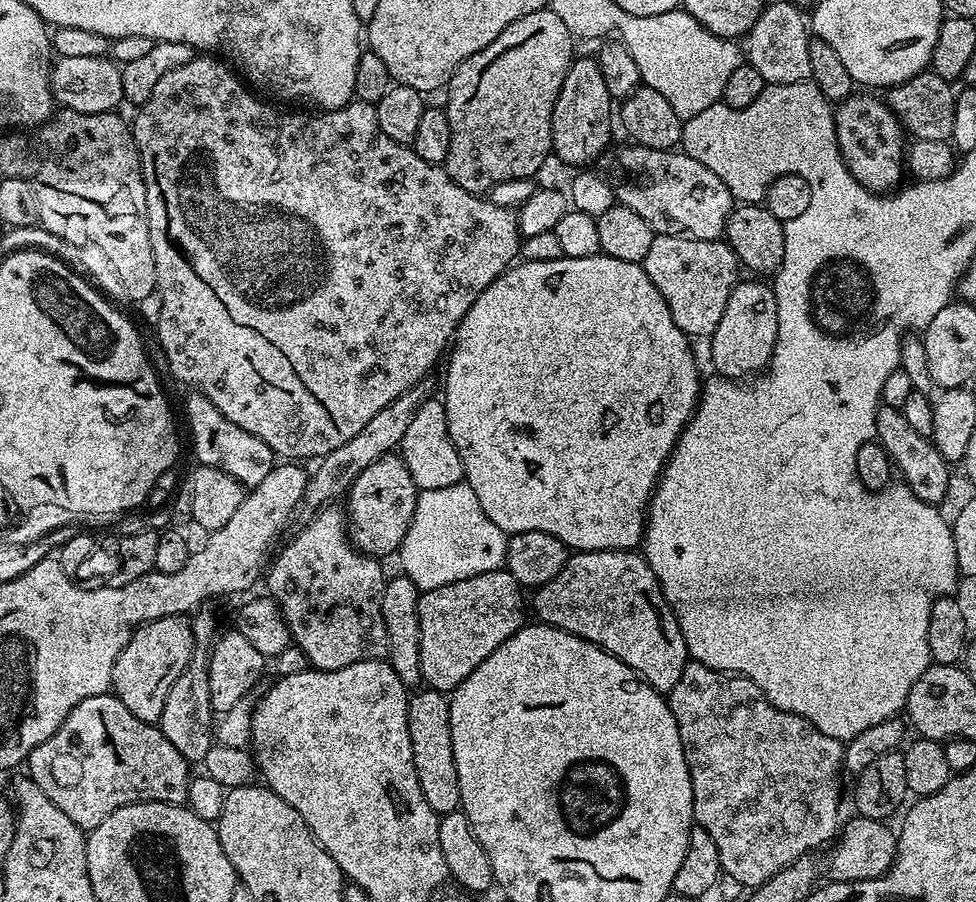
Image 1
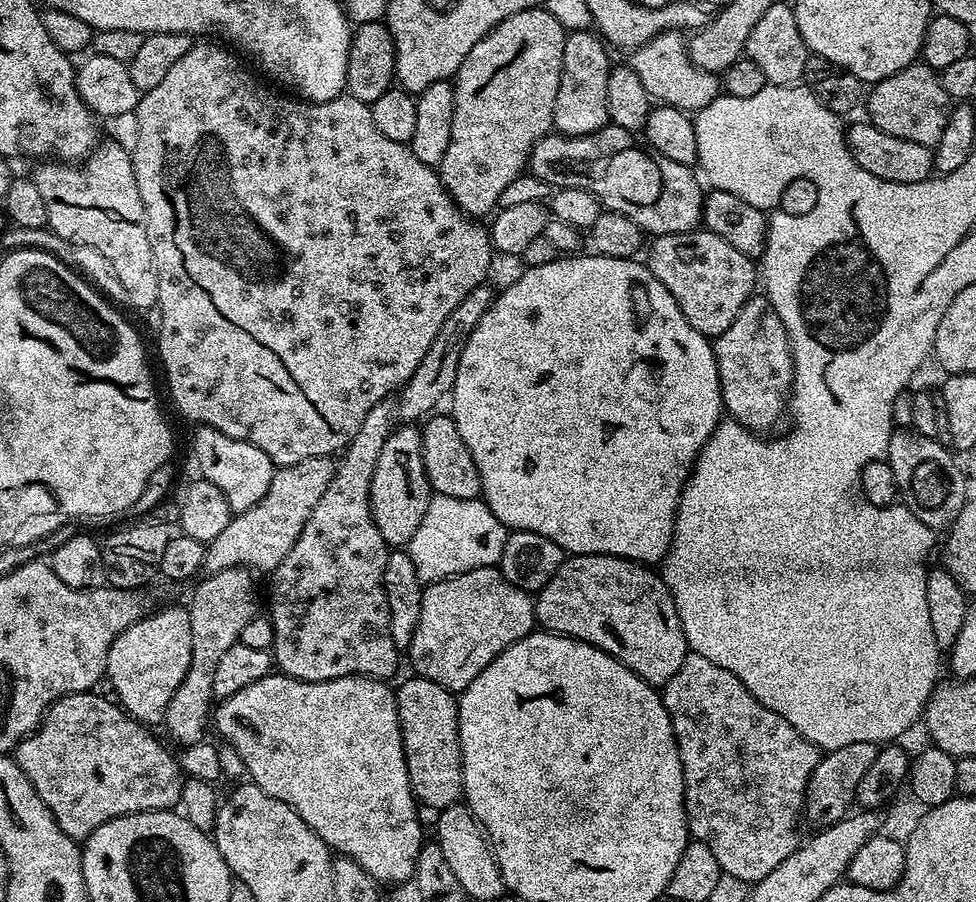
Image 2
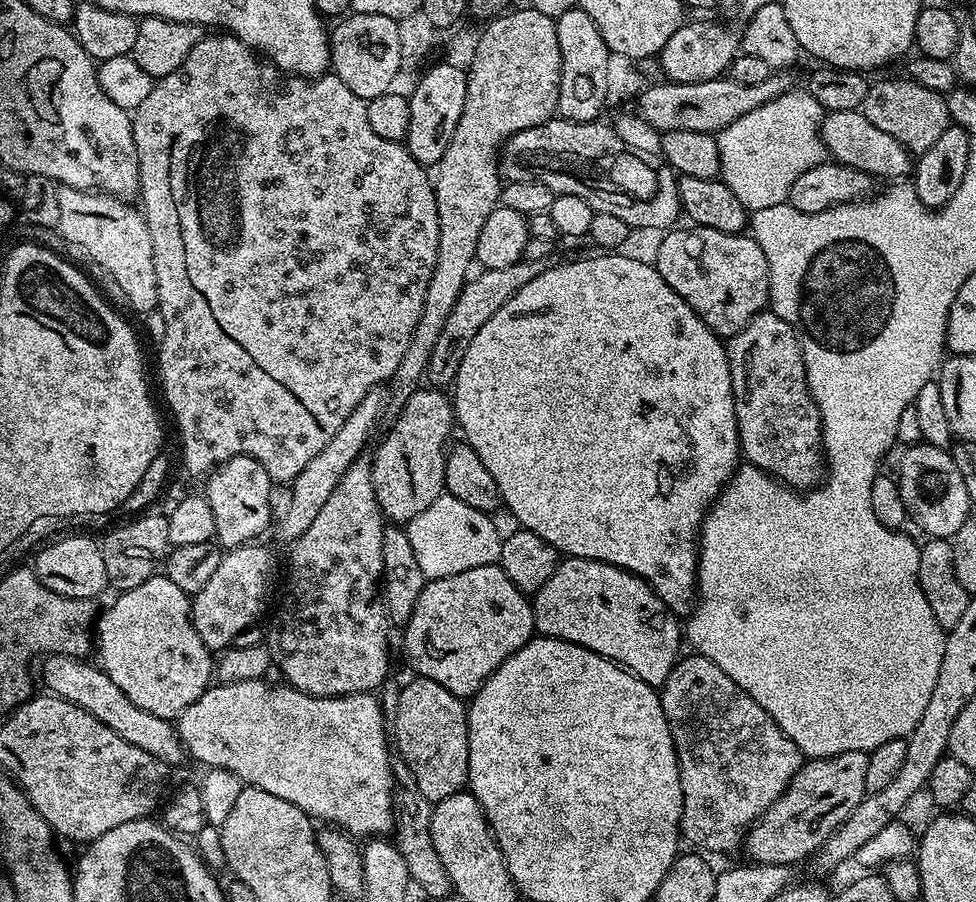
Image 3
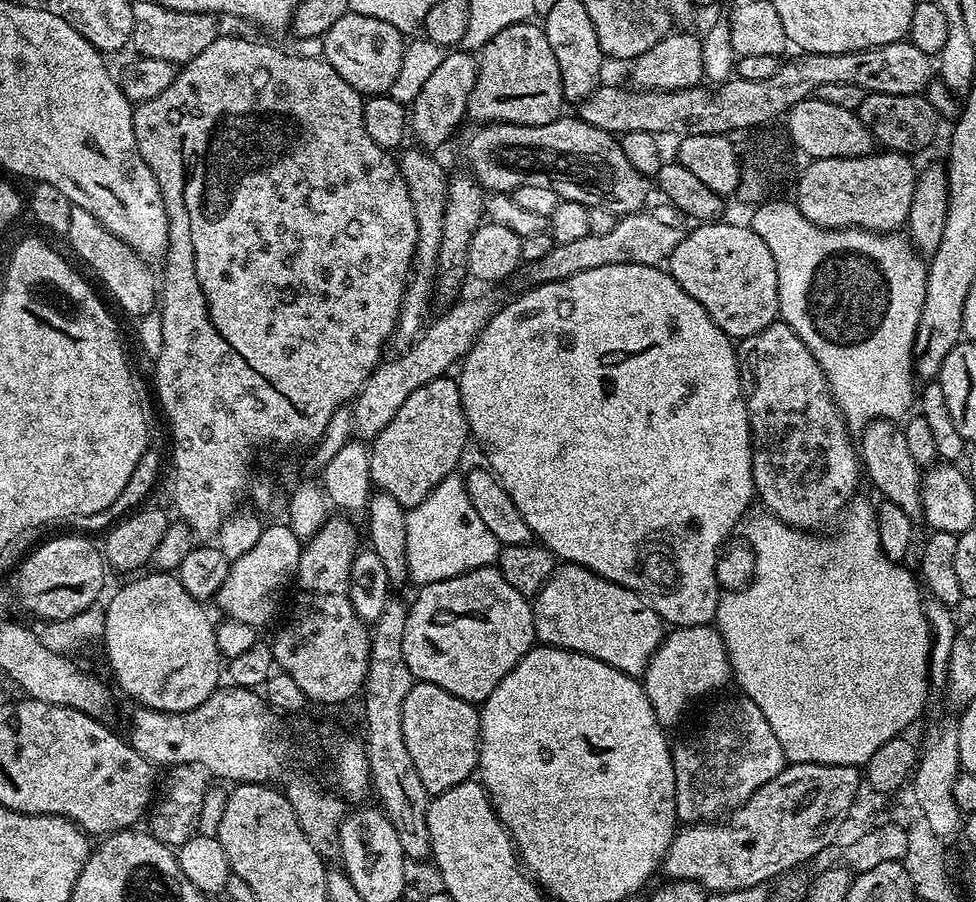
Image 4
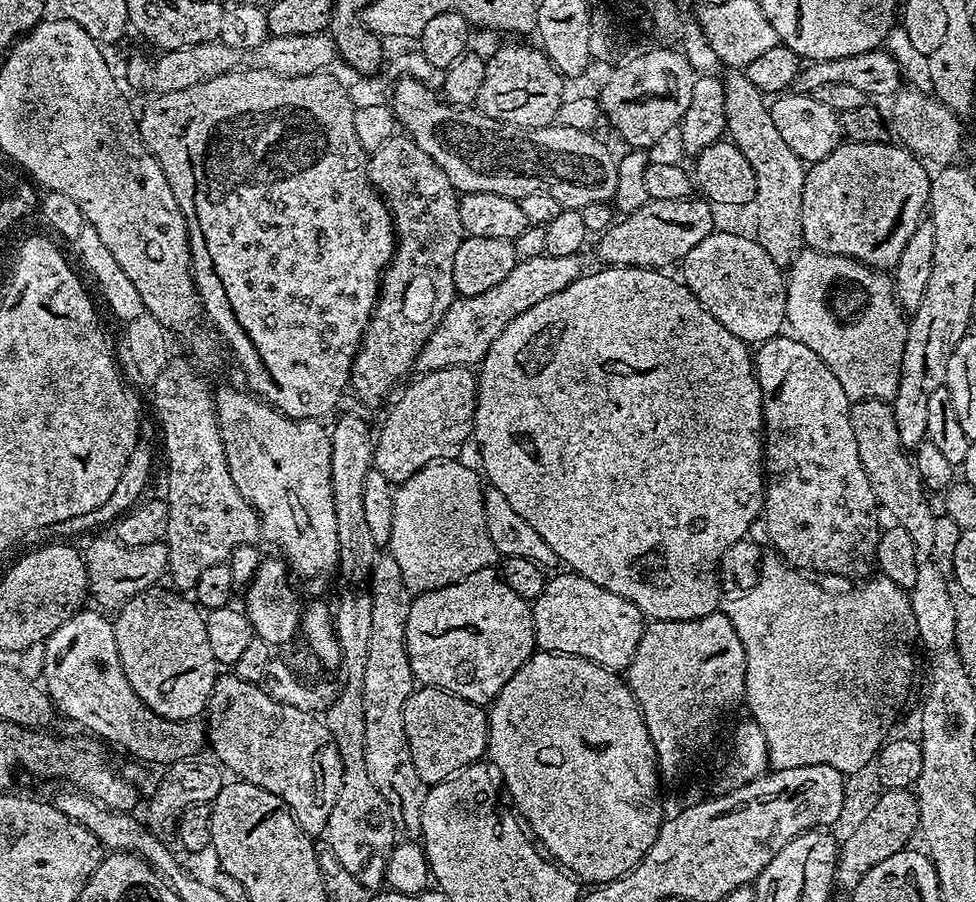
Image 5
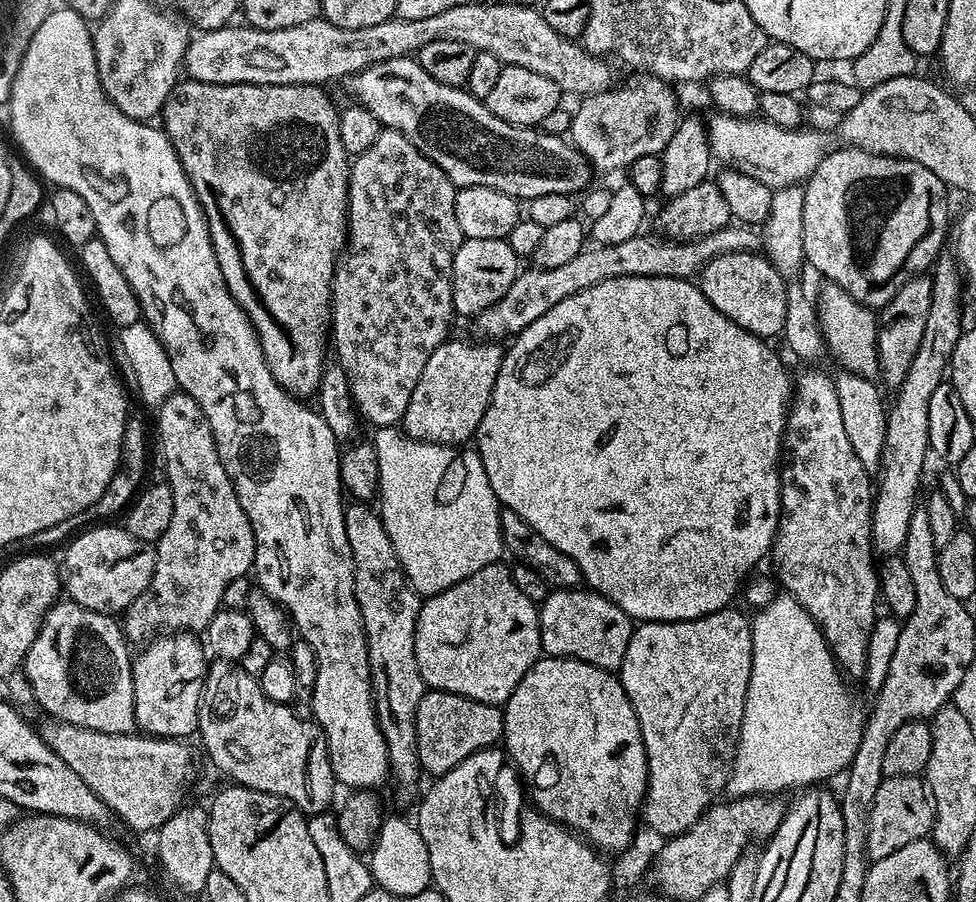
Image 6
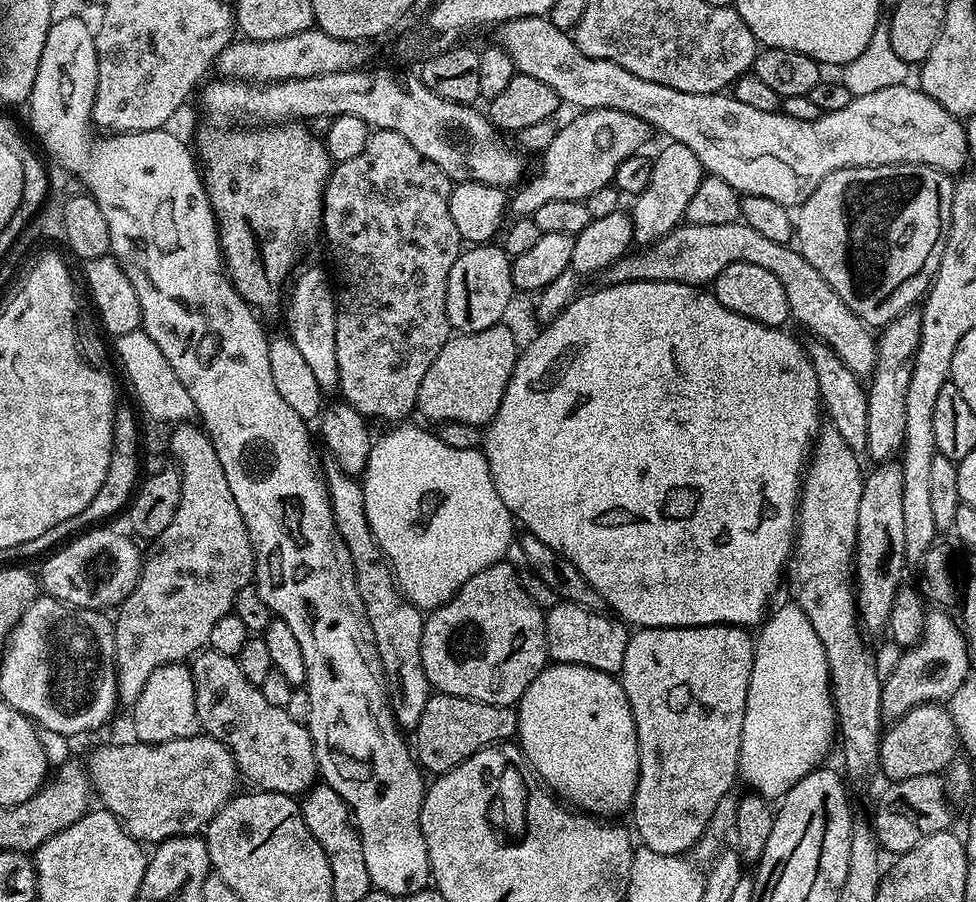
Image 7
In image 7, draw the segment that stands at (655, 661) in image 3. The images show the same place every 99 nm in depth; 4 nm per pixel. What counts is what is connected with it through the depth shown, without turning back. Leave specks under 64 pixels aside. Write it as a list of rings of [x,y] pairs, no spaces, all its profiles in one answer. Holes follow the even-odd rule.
[[[558,602],[553,608],[547,609],[544,629],[548,635],[549,661],[557,664],[581,664],[594,670],[619,673],[630,632],[619,619],[604,615],[603,611],[592,612],[588,608],[567,602]]]

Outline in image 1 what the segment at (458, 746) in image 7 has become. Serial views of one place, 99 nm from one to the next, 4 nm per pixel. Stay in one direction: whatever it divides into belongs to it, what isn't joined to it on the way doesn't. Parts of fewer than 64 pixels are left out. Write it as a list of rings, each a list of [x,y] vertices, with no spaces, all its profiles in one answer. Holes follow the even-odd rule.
[[[430,687],[423,691],[413,691],[408,701],[412,761],[418,774],[418,786],[422,786],[422,798],[426,798],[426,802],[430,802],[430,810],[441,817],[460,808],[458,766],[454,766],[454,746],[450,738],[449,697]]]

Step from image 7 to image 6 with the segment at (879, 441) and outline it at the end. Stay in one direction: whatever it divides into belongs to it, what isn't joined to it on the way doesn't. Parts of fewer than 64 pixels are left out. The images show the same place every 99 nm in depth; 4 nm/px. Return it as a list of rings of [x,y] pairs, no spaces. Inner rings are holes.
[[[917,274],[890,298],[885,308],[879,309],[878,323],[876,325],[876,349],[880,363],[879,379],[884,379],[884,384],[889,390],[899,388],[900,383],[910,374],[910,362],[914,362],[914,354],[918,354],[918,346],[922,346],[922,333],[926,330],[926,314],[930,314],[930,294],[932,293],[932,278],[928,274]]]

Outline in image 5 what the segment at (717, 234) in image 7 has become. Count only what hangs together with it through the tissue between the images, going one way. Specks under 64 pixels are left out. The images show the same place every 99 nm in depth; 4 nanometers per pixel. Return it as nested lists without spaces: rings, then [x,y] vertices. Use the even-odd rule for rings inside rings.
[[[581,253],[565,256],[549,256],[517,260],[514,270],[498,282],[498,286],[490,286],[490,290],[482,290],[482,294],[473,296],[457,295],[450,310],[442,314],[442,322],[430,334],[430,338],[422,346],[420,357],[416,359],[415,371],[423,374],[442,370],[443,368],[463,368],[479,365],[484,355],[494,346],[494,338],[518,318],[518,314],[526,314],[530,306],[542,302],[542,298],[550,298],[550,294],[558,294],[558,290],[566,290],[570,282],[585,275],[585,257]]]

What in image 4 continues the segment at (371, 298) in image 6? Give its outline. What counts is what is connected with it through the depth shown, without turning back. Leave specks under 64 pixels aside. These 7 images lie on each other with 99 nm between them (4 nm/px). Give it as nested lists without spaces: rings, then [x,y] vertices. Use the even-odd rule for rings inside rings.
[[[420,146],[415,147],[405,147],[398,156],[400,173],[410,190],[410,202],[414,202],[414,214],[418,222],[418,242],[416,243],[416,259],[414,261],[415,275],[409,279],[404,289],[404,307],[400,310],[400,317],[394,333],[395,339],[397,341],[404,340],[403,342],[411,342],[420,335],[426,324],[424,315],[428,312],[428,303],[433,303],[434,300],[432,275],[436,270],[438,246],[442,246],[442,218],[446,210],[450,179],[449,173],[444,173],[443,166],[432,157],[435,155],[431,151]],[[417,274],[420,276],[416,276]]]

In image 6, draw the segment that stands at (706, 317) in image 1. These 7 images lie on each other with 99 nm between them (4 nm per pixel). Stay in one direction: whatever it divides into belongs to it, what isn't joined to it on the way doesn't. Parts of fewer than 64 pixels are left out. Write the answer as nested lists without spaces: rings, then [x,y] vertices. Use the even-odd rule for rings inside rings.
[[[759,251],[730,252],[714,258],[698,274],[702,294],[730,322],[761,338],[779,337],[787,312],[787,286],[772,261]]]

